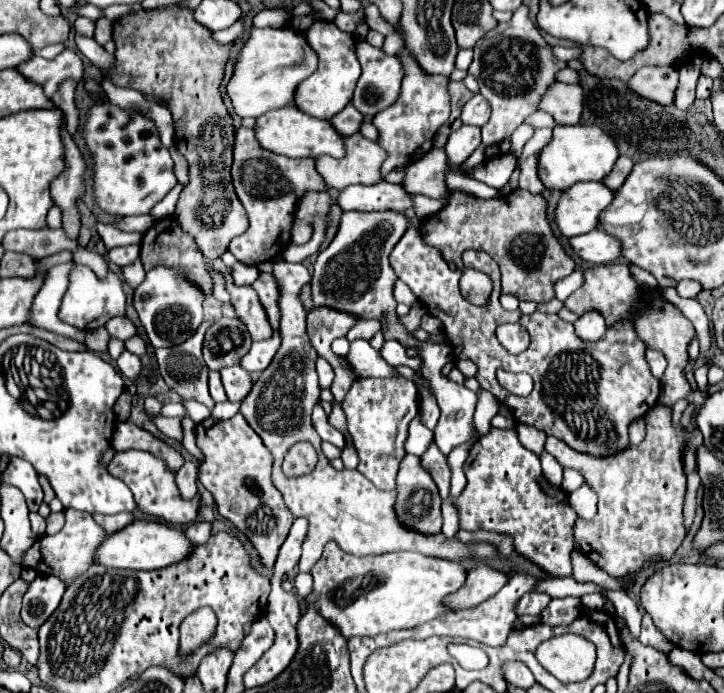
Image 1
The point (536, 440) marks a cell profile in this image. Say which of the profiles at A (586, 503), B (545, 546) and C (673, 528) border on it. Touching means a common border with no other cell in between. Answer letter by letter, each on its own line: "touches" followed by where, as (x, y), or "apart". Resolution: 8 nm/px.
A: apart
B: touches (523, 444)
C: touches (544, 442)

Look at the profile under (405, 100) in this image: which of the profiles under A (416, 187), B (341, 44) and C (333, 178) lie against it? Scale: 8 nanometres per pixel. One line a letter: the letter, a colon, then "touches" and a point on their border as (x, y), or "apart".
A: touches (422, 156)
B: apart
C: touches (384, 160)

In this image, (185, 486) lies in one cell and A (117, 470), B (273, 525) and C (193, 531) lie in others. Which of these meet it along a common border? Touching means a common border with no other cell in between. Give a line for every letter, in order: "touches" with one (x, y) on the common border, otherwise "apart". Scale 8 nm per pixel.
A: touches (179, 491)
B: touches (198, 472)
C: apart

